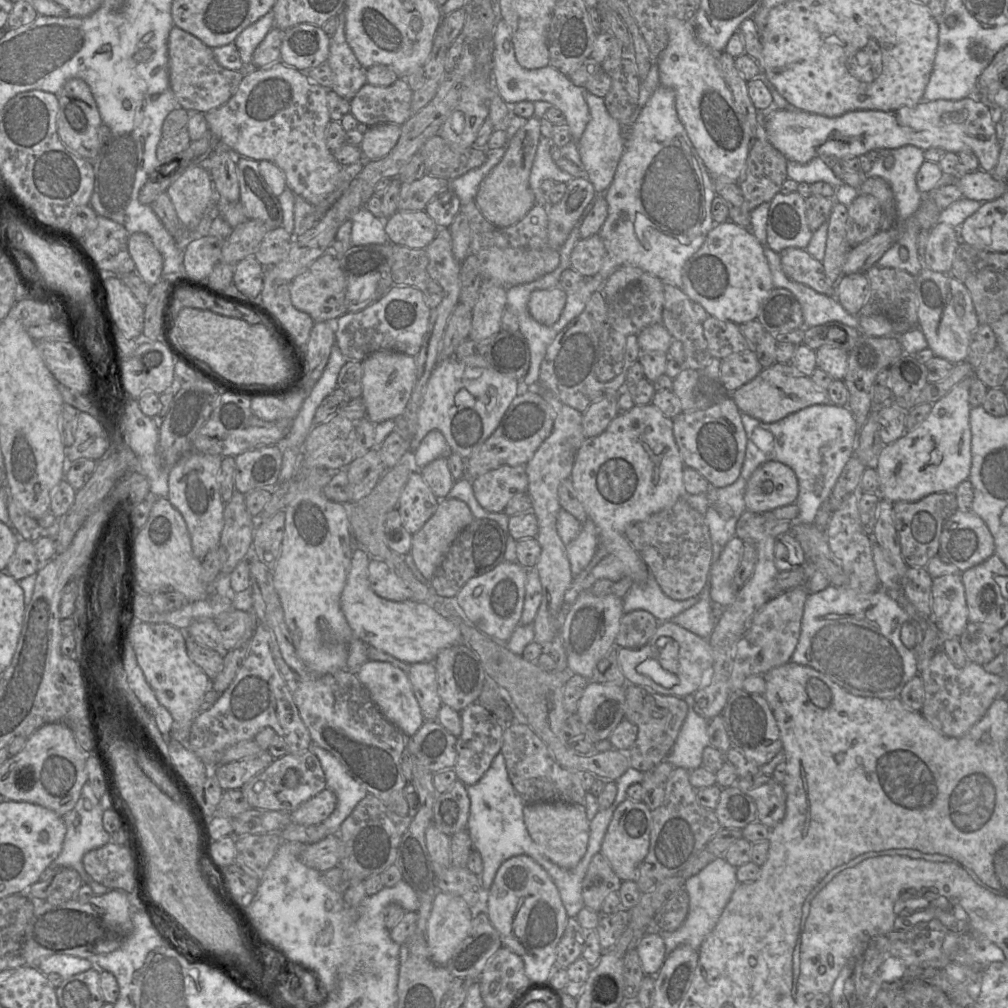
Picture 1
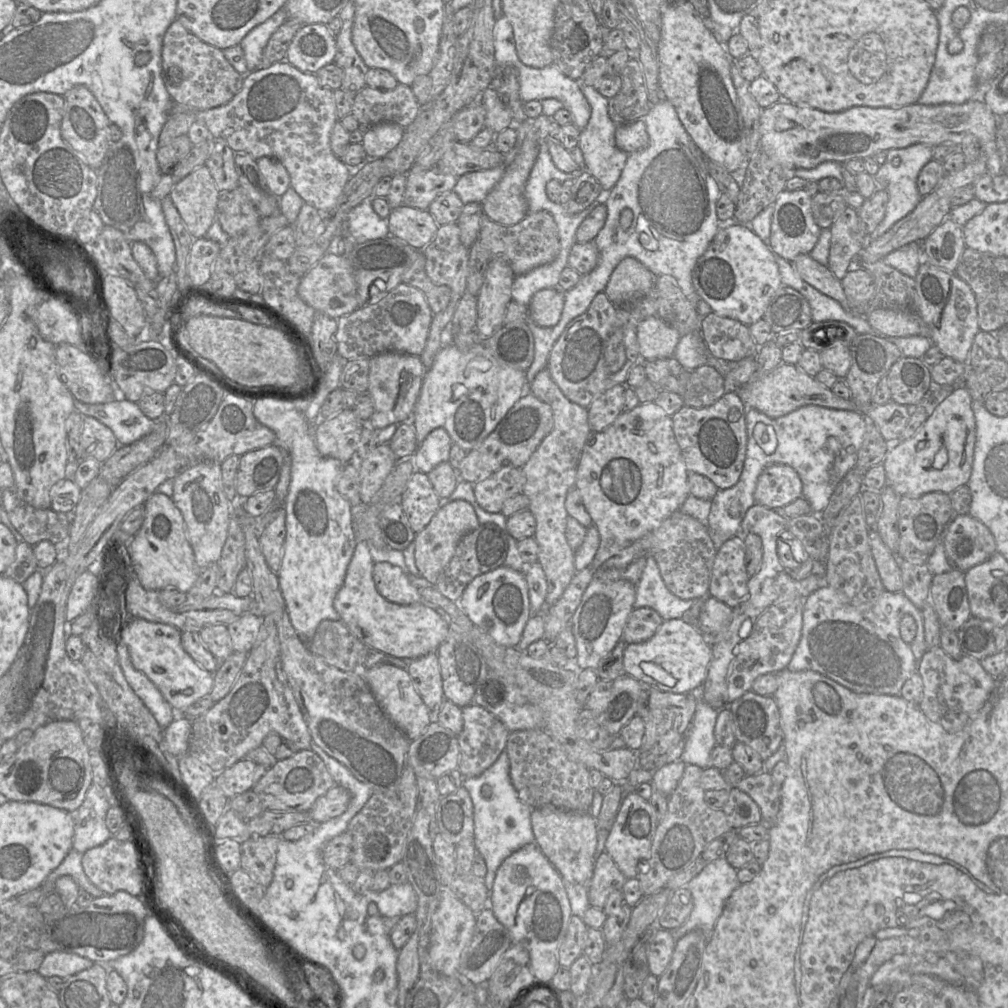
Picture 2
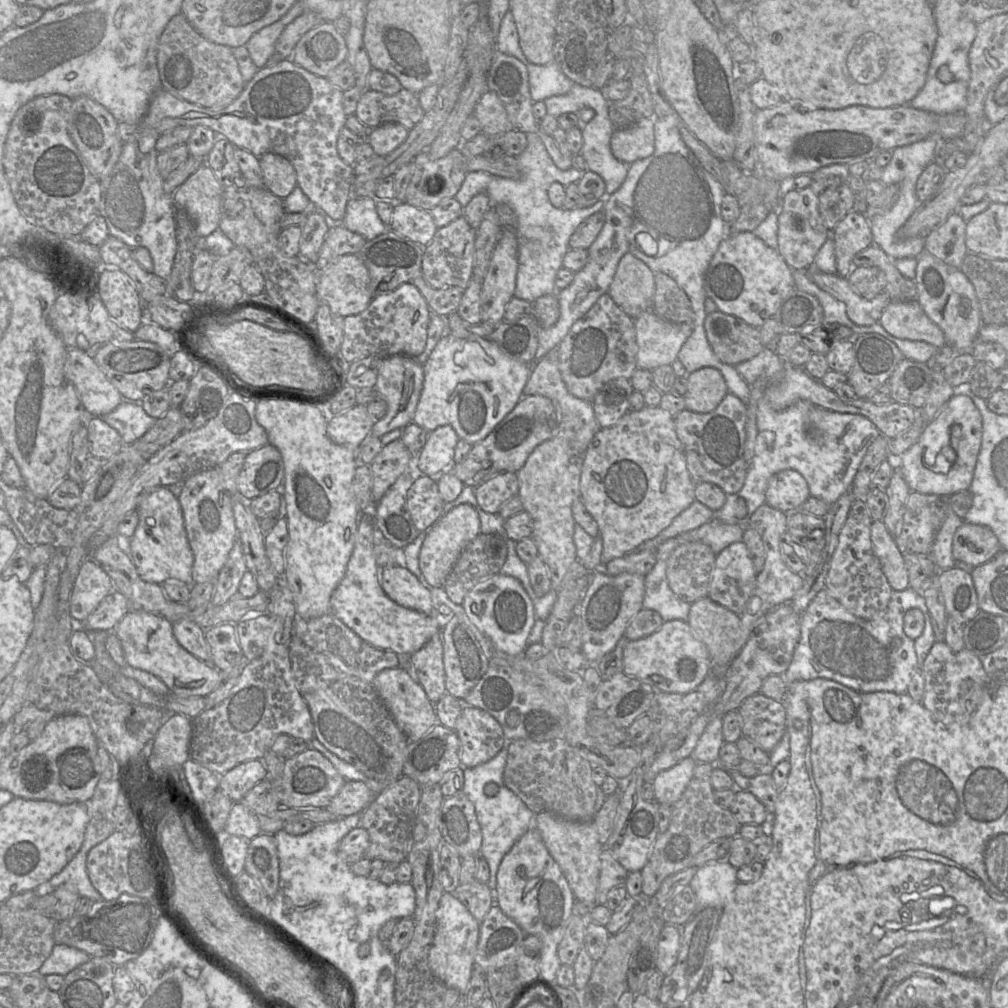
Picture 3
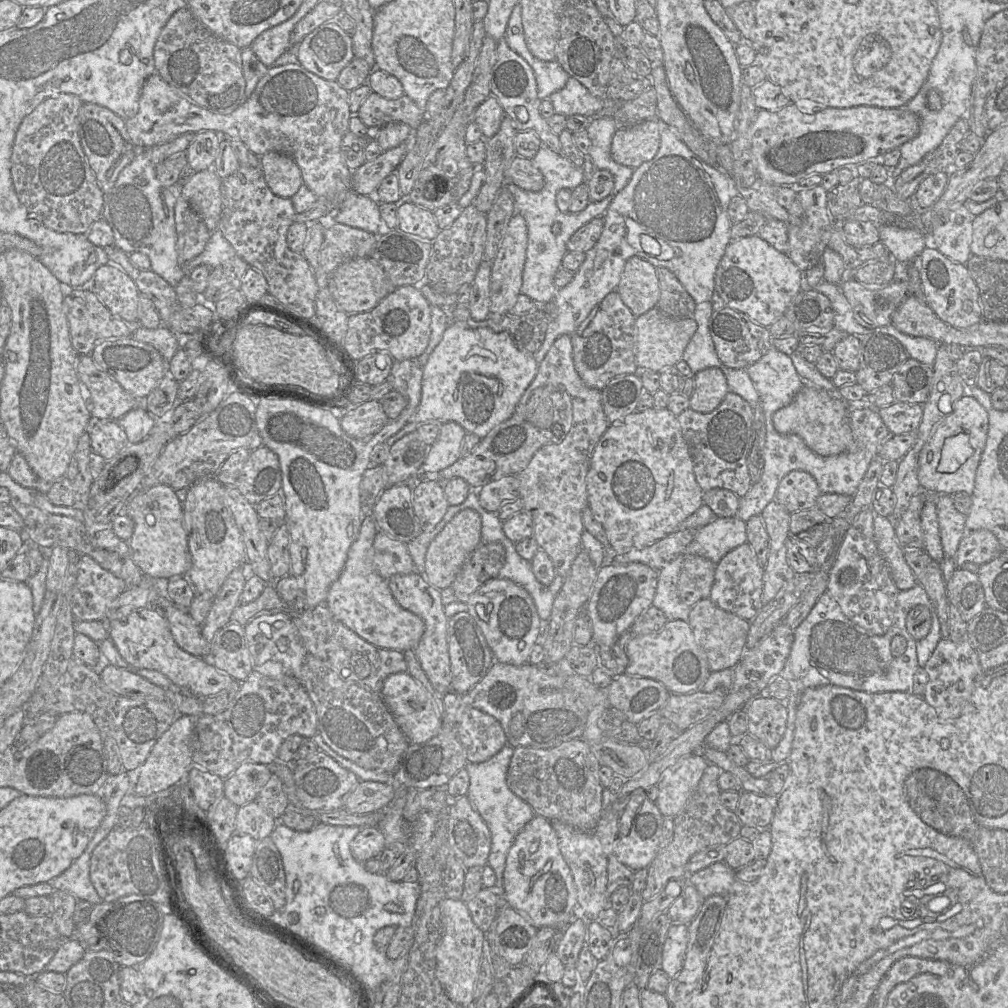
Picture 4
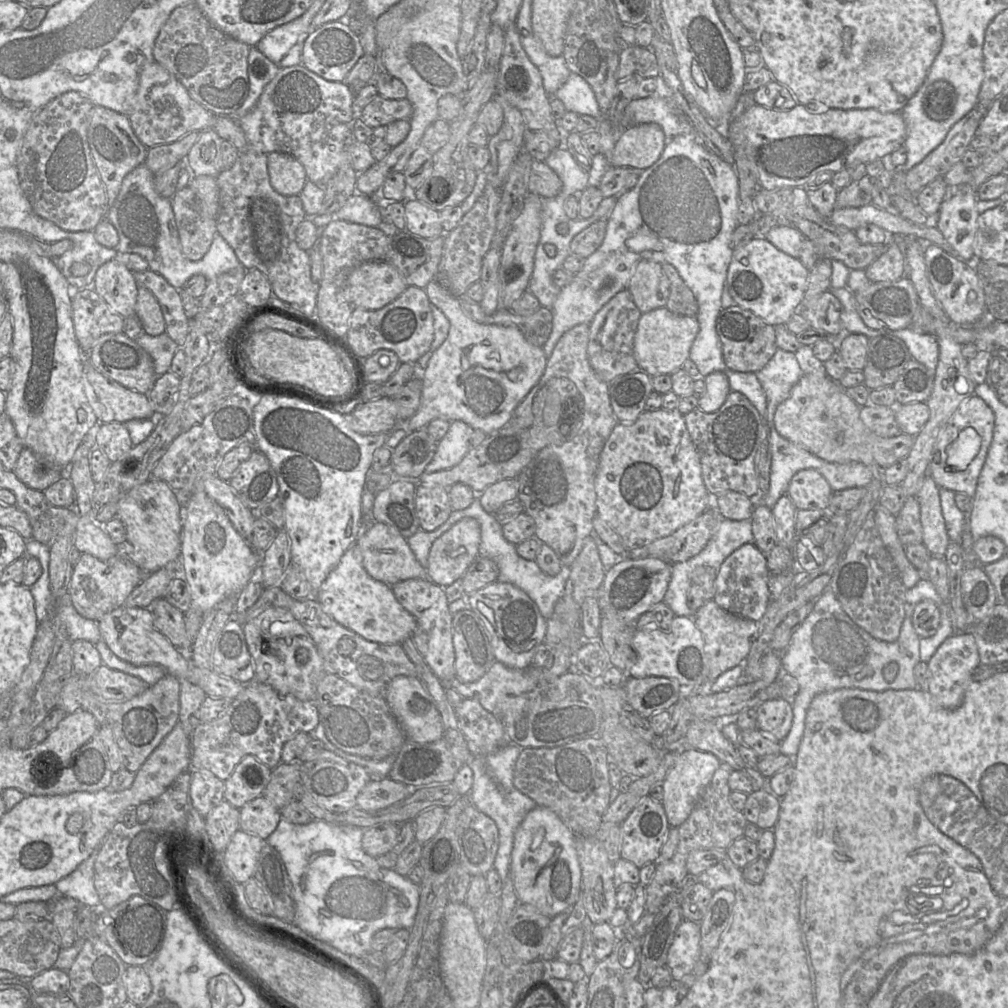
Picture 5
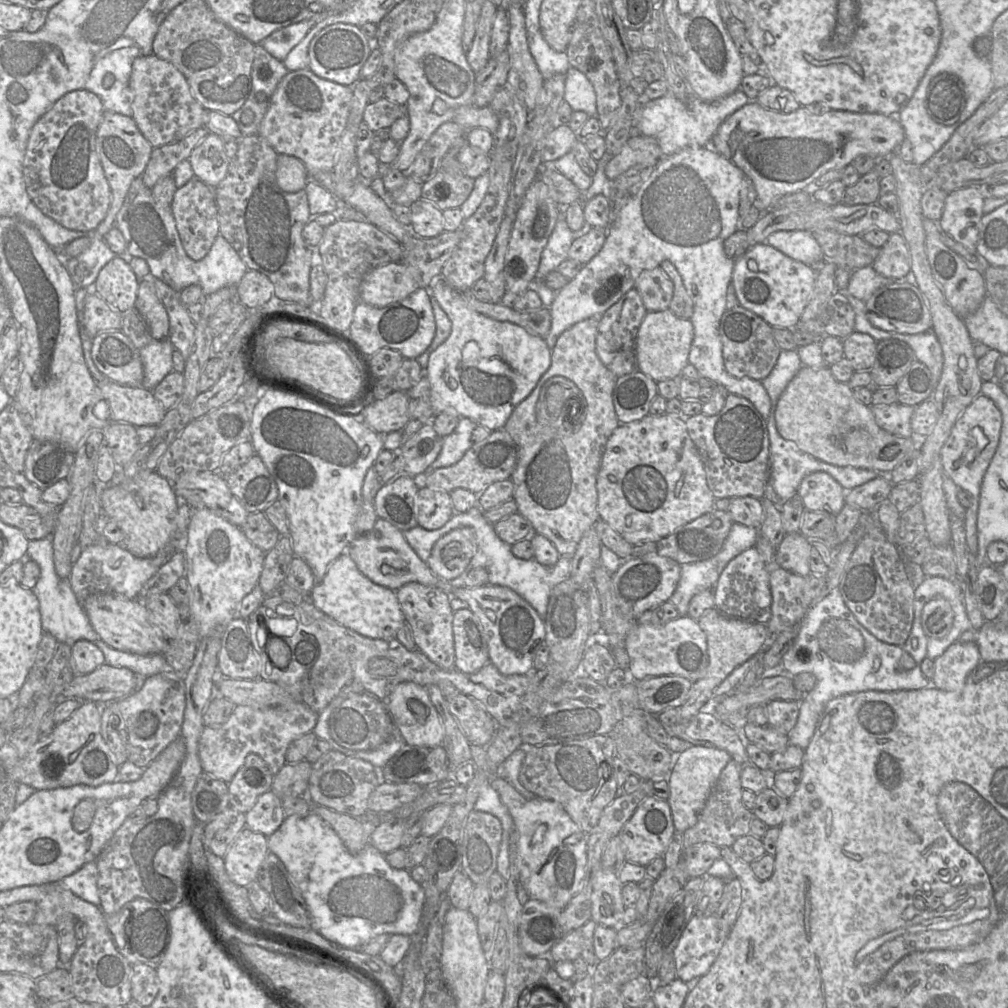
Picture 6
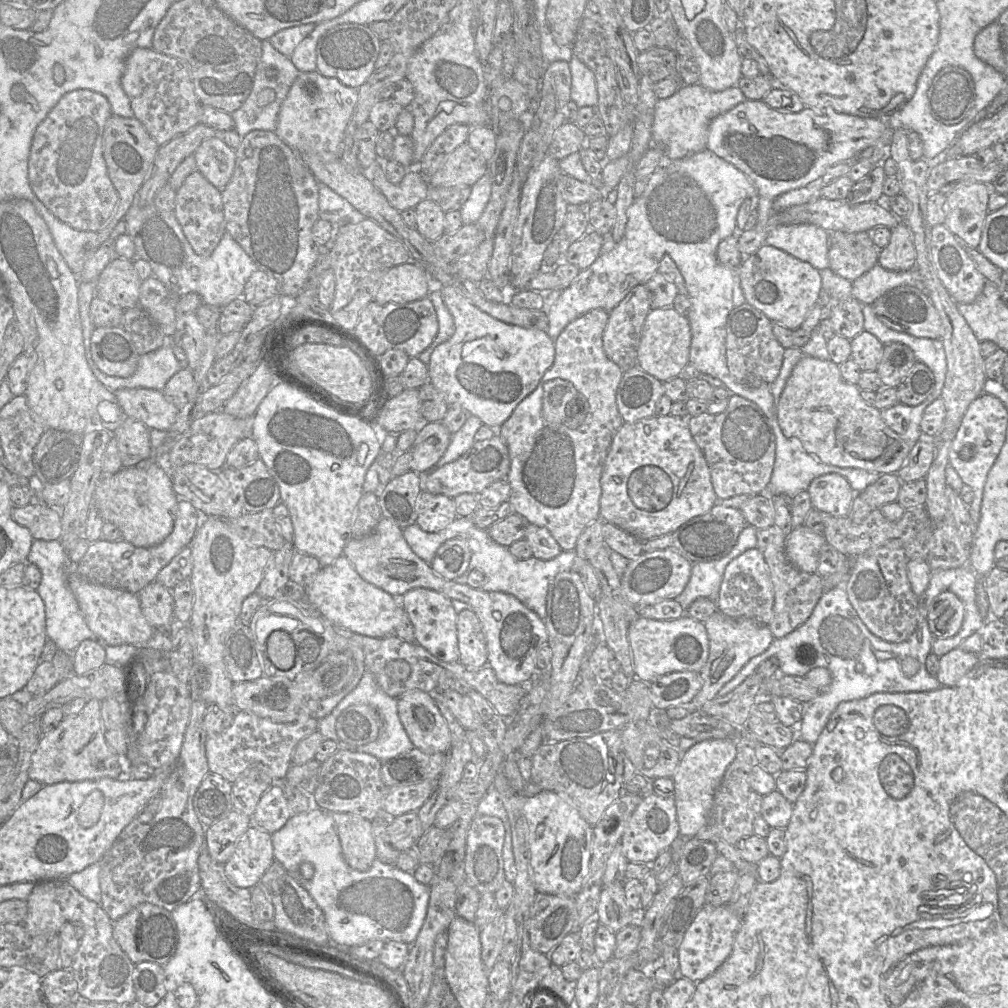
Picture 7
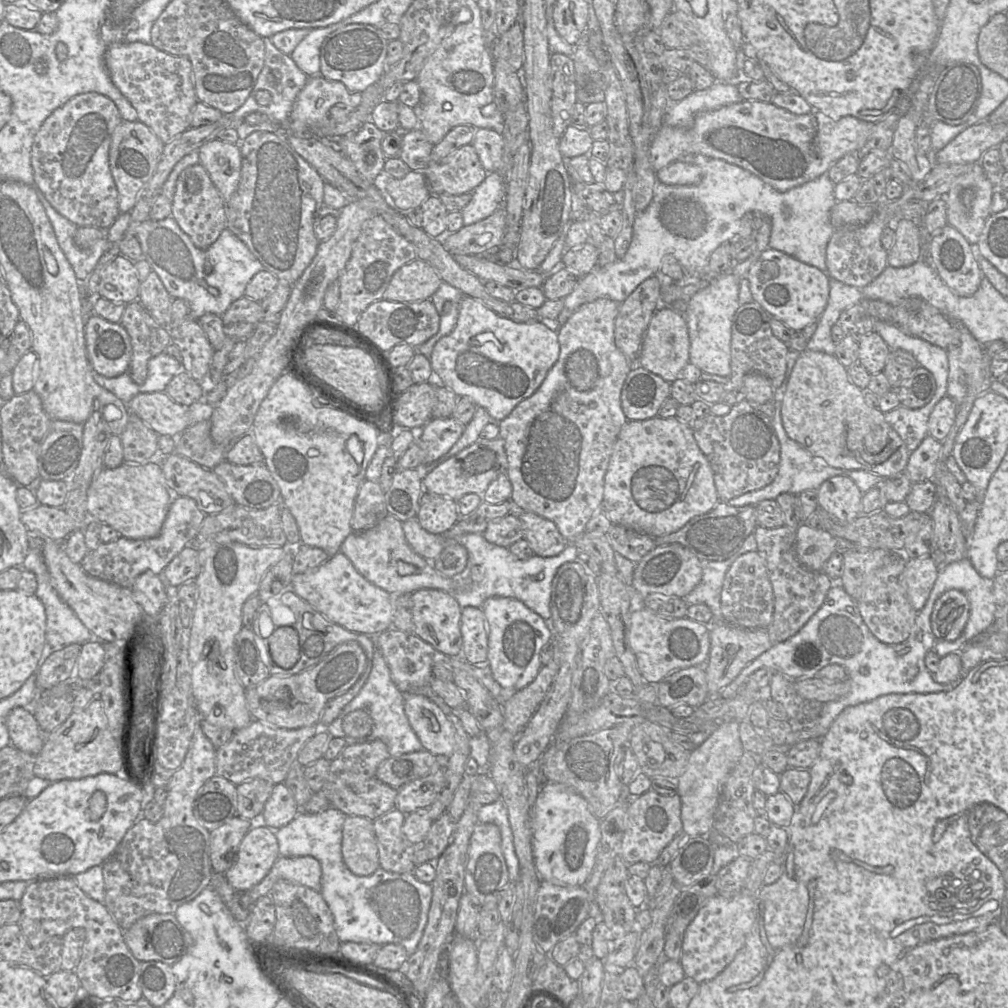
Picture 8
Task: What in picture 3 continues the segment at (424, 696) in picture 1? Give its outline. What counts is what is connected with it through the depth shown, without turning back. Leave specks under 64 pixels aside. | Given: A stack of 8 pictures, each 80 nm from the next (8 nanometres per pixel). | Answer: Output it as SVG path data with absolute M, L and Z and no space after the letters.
M442 632L435 634L420 650L410 655L417 682L436 704L446 693Z

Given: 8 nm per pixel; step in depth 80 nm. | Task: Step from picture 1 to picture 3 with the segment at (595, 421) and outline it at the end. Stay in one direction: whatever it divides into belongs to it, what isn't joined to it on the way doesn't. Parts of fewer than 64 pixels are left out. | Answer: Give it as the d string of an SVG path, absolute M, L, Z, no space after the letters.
M616 378L607 382L595 395L592 405L601 428L614 425L629 411L633 391L630 379Z

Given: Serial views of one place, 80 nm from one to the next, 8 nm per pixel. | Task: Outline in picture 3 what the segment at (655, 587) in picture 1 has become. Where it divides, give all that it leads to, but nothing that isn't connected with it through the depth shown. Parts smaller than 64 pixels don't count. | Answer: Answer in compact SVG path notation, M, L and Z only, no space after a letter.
M657 560L652 570L644 576L644 609L657 611L665 621L688 622L691 604L682 601L671 590L666 576L667 561Z

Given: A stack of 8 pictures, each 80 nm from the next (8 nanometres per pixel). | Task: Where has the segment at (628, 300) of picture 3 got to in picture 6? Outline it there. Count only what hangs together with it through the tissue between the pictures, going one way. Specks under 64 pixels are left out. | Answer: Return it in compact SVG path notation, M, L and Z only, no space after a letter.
M660 266L643 271L635 288L648 312L669 309L674 294L674 284Z

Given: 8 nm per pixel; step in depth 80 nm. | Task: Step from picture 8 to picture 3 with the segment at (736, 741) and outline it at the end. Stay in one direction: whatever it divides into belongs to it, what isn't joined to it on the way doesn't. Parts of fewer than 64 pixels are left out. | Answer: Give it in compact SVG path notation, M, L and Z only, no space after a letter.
M687 757L668 770L661 771L652 782L656 803L671 806L687 788L697 762Z

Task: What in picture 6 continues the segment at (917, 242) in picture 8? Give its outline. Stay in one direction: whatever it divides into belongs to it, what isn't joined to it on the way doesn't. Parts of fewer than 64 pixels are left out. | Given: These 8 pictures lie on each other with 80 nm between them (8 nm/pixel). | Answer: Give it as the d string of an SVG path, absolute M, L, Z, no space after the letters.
M901 232L890 234L872 267L878 274L889 279L910 278L911 255Z

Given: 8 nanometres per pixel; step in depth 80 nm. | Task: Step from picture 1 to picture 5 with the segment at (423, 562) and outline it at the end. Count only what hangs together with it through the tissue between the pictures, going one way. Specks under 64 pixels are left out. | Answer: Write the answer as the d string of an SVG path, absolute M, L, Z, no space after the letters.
M466 517L437 538L430 549L426 575L433 583L448 587L460 579L479 556L479 522Z

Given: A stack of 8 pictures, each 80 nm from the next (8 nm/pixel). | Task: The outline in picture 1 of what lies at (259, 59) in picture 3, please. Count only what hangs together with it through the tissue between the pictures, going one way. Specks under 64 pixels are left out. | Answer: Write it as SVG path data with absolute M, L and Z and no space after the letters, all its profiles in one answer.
M270 11L245 28L235 38L234 44L244 65L252 65L251 61L254 50L273 27L274 16L272 11Z

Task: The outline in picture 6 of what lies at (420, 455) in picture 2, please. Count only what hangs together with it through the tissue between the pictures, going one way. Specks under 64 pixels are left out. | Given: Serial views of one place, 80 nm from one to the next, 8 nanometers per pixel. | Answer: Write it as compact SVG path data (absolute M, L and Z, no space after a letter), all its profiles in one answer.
M461 417L455 430L444 437L441 452L437 459L426 469L427 475L436 469L448 467L459 462L473 445L472 434L478 424L467 418Z

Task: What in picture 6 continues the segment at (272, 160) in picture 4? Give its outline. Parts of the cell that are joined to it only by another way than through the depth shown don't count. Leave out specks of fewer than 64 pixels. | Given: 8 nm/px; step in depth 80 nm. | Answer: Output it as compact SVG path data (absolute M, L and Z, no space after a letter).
M278 154L276 180L282 190L295 193L303 190L310 178L301 160L294 156Z

